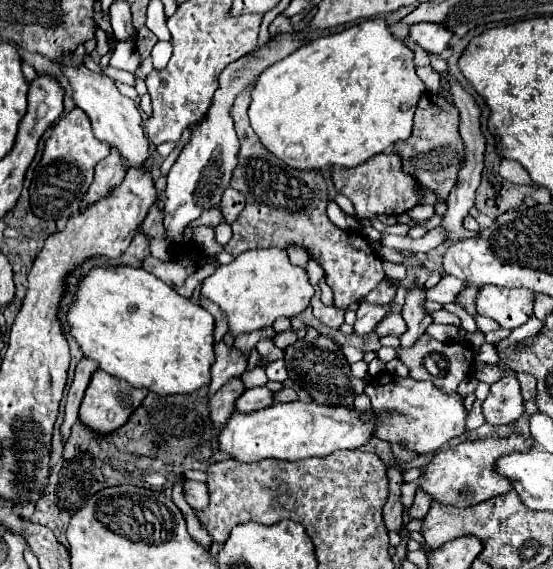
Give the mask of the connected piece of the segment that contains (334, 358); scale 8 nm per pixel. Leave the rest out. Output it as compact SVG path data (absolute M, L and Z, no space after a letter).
M319 336L313 342L297 340L289 348L285 348L285 362L289 370L289 378L307 390L315 402L323 404L347 404L353 406L353 398L363 392L365 380L355 378L349 370L349 362L345 360L341 346L331 336Z

